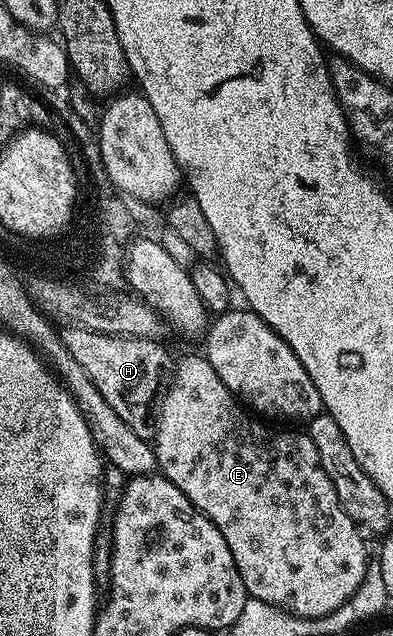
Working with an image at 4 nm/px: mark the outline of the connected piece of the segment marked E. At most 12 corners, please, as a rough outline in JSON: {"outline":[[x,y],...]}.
{"outline":[[206,355],[174,365],[155,463],[250,599],[318,620],[365,538],[306,431]]}

